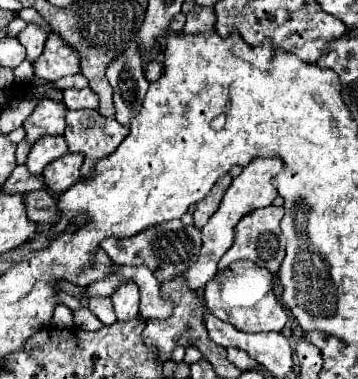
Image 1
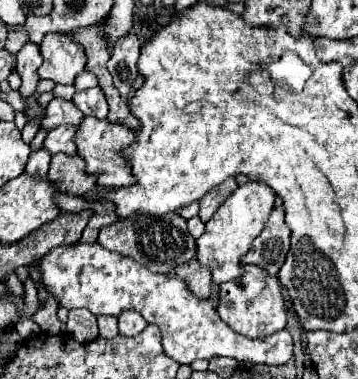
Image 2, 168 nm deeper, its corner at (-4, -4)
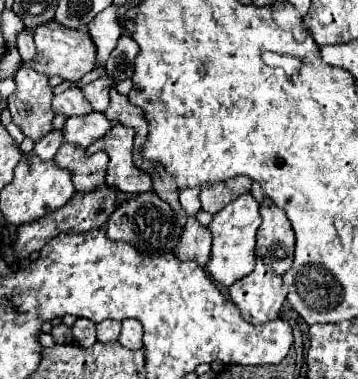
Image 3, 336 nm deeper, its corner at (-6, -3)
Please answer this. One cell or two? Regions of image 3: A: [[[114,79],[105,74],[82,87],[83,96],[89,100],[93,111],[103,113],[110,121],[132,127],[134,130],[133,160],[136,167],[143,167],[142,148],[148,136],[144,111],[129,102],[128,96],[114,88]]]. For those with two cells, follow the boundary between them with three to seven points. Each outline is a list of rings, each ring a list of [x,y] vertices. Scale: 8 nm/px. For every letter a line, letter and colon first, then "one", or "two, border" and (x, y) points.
A: two, border (113, 88), (109, 90), (109, 103), (104, 113)

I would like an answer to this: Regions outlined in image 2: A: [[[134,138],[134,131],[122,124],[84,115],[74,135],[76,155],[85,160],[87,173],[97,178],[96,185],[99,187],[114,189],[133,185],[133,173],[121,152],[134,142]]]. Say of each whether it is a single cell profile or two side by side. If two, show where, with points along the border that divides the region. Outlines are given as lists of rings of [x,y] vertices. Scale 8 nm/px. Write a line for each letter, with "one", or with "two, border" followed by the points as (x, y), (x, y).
A: one

